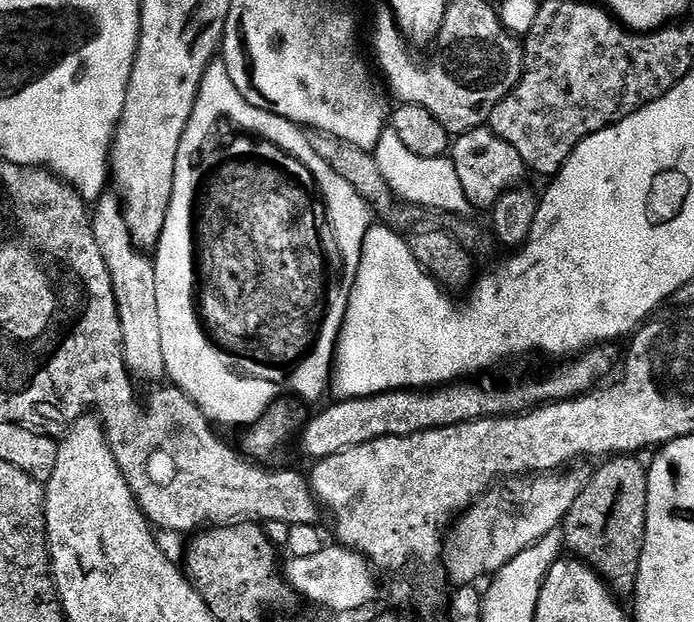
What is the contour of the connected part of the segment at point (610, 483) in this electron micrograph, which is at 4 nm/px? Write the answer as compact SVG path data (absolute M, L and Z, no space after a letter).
M622 454L607 459L593 476L587 477L584 489L574 498L574 506L566 514L562 525L564 548L600 575L601 580L617 597L631 597L636 590L640 551L644 545L646 506L648 505L648 468L637 457Z

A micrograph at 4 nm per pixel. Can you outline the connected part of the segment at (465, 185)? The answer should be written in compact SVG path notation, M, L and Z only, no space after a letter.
M491 127L475 128L455 137L450 144L450 159L454 170L458 172L458 182L462 182L462 190L466 198L477 209L487 209L495 204L496 199L509 188L515 188L526 175L522 162L522 154L510 146L510 142L502 142L492 133Z

